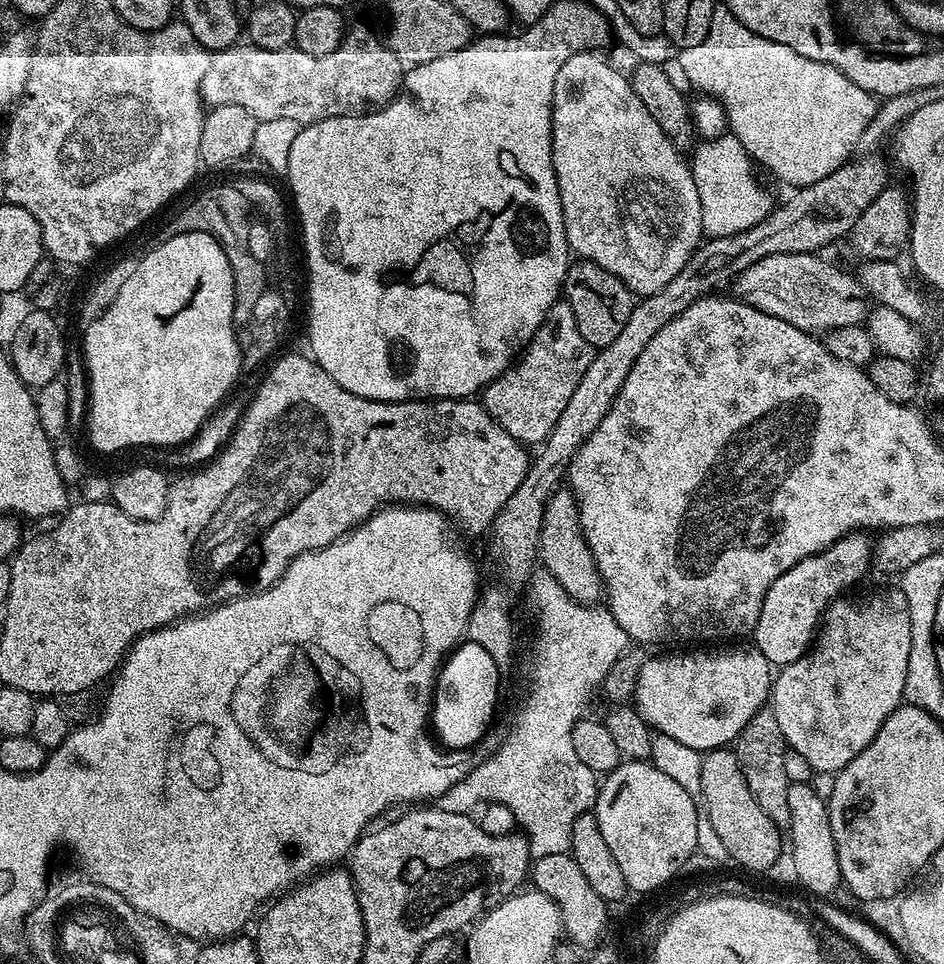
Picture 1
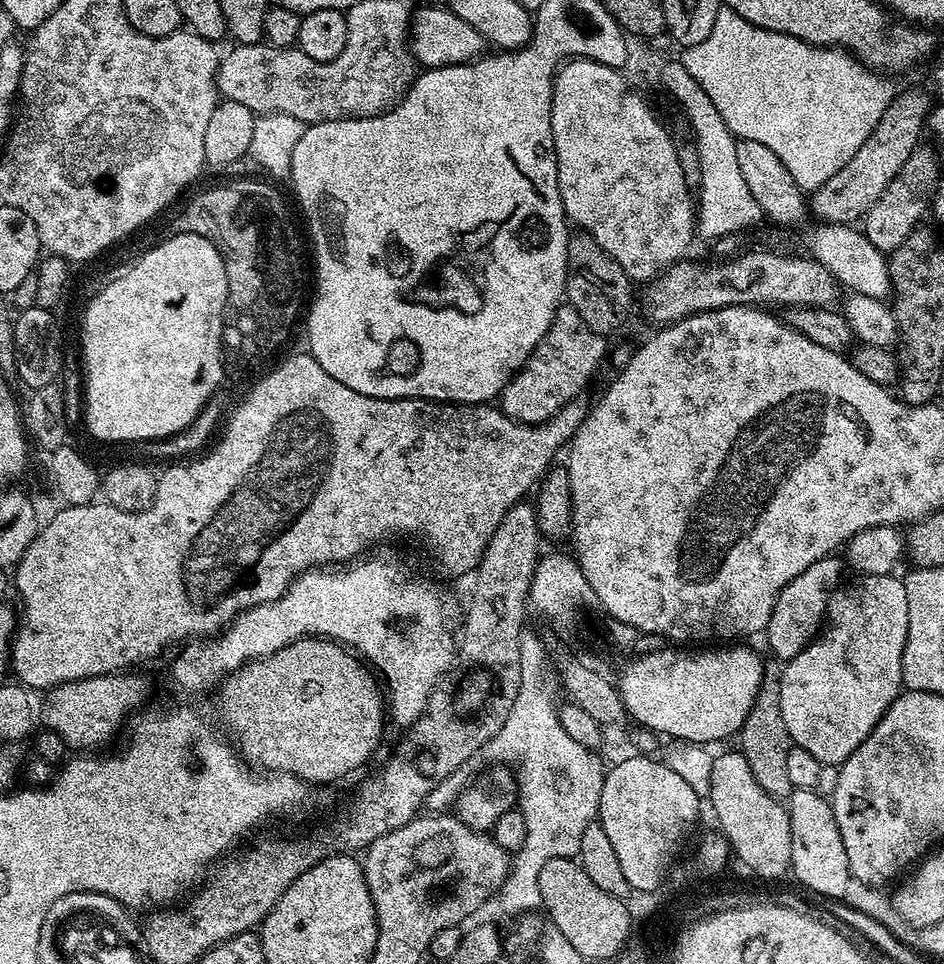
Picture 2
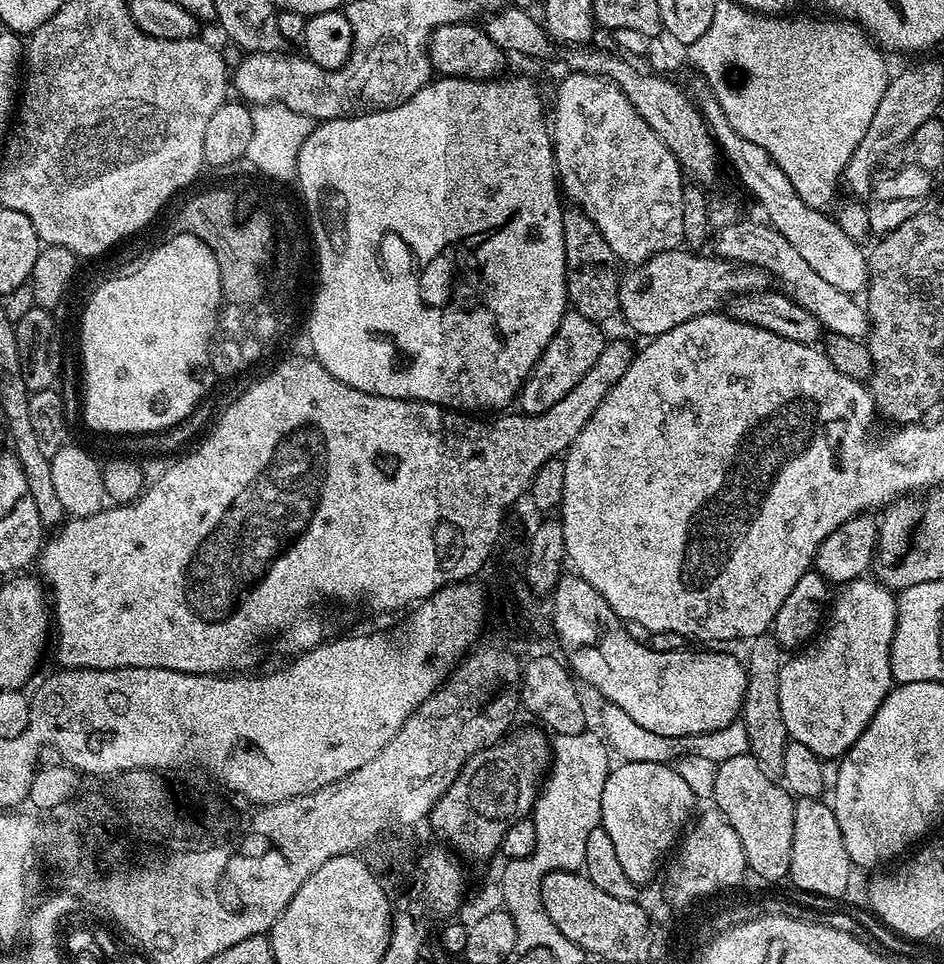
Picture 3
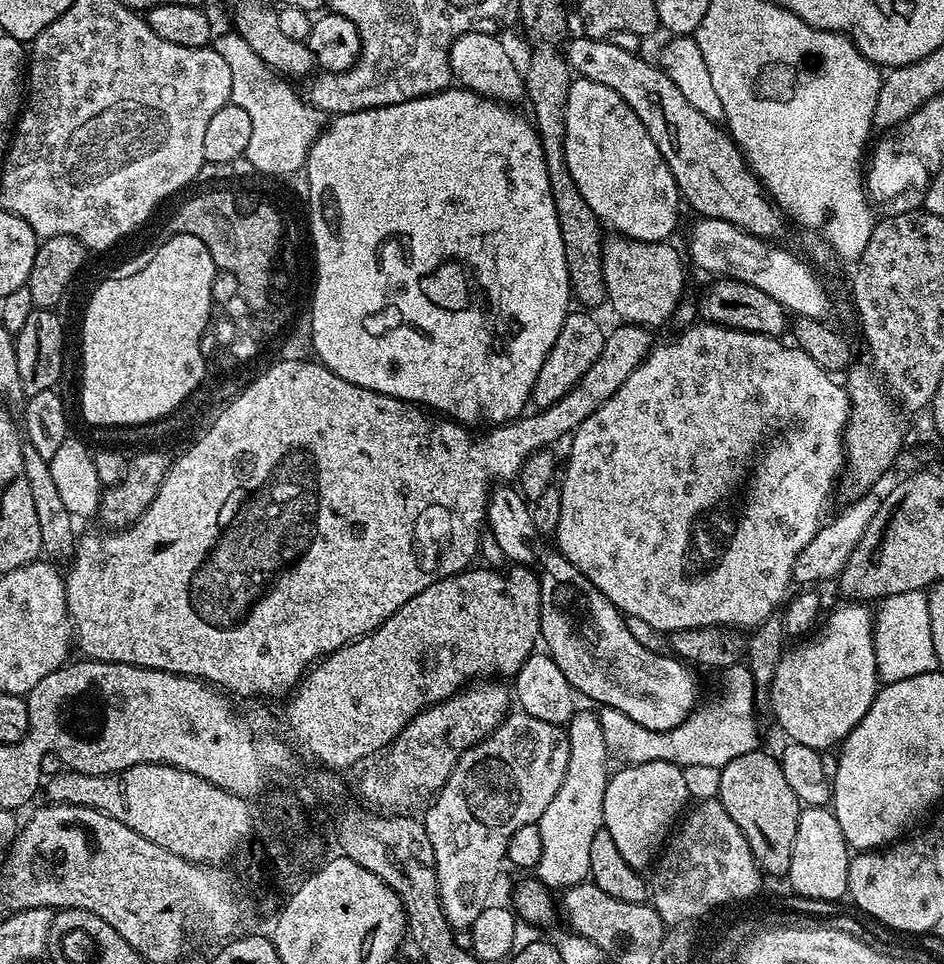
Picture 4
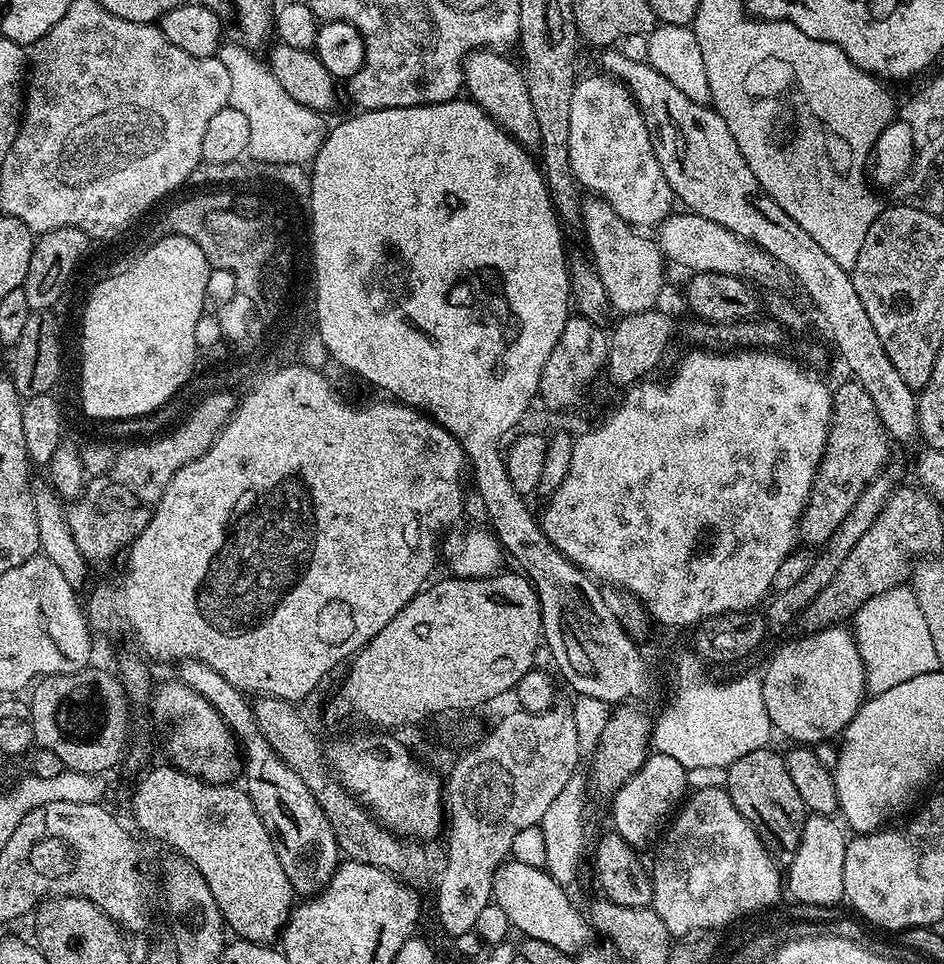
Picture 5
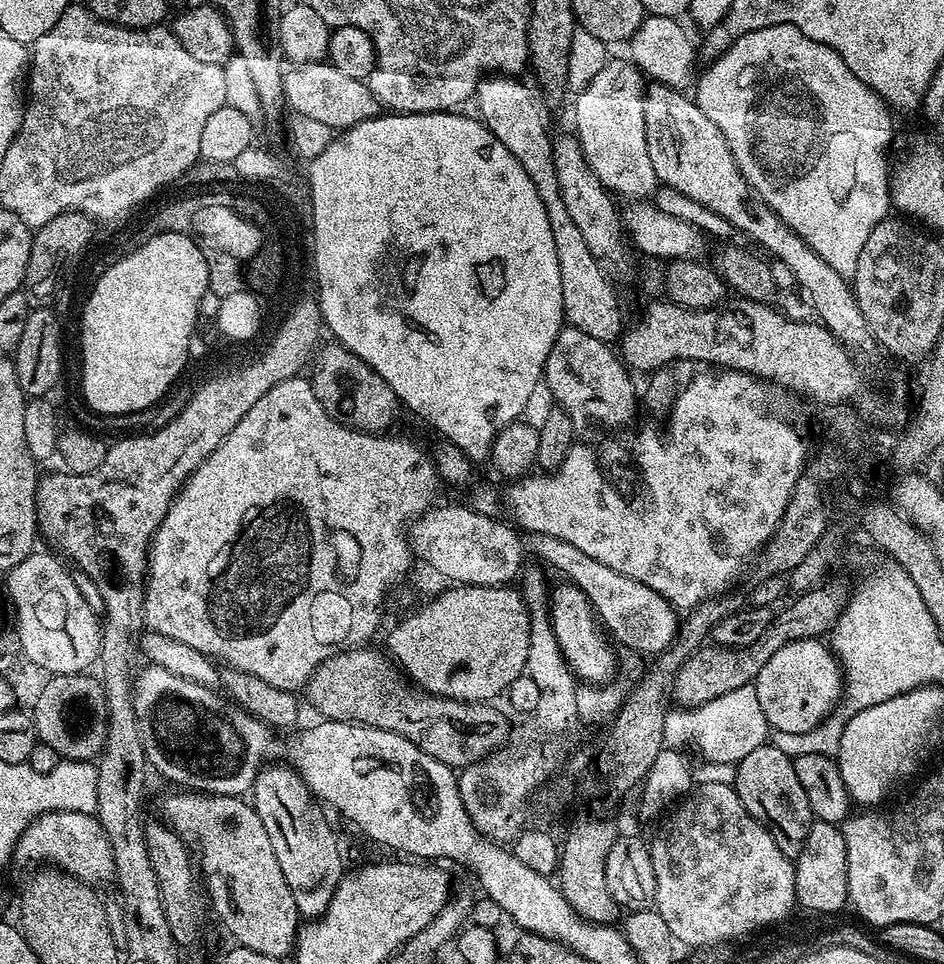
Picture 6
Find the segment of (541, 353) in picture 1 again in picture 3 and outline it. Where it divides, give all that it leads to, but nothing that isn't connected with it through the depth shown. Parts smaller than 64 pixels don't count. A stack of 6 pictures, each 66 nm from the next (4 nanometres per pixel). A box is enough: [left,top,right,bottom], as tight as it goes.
[518,310,606,416]

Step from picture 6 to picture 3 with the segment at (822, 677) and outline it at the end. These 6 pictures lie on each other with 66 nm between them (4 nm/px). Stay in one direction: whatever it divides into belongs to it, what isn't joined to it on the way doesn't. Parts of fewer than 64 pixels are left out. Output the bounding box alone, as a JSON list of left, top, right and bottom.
[778,578,897,758]

